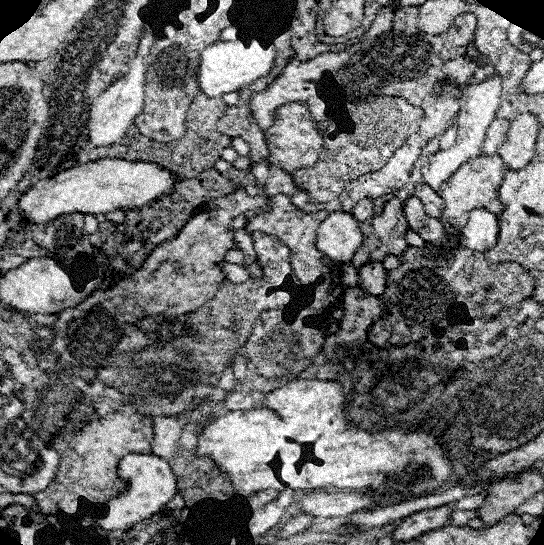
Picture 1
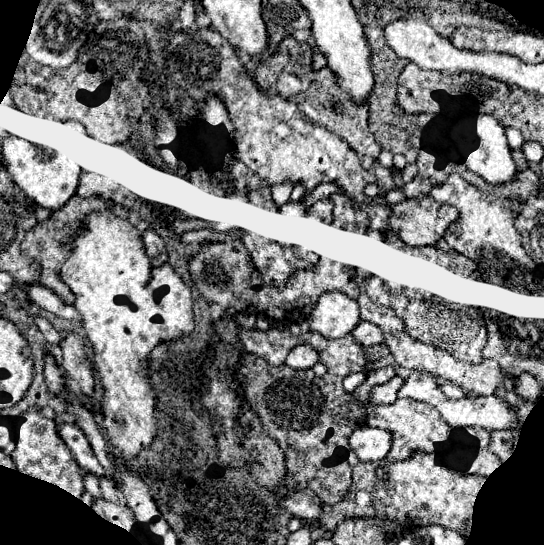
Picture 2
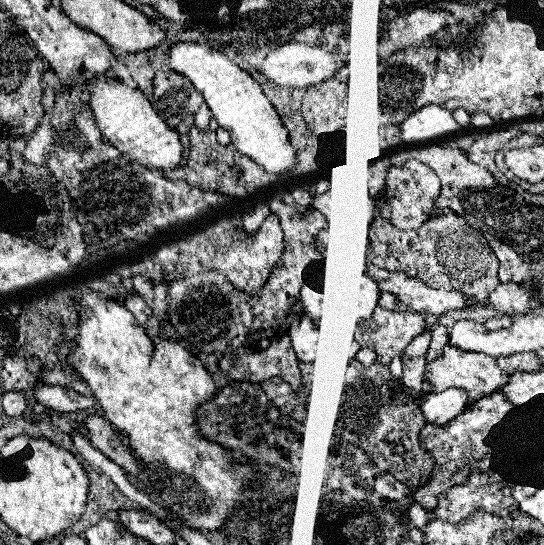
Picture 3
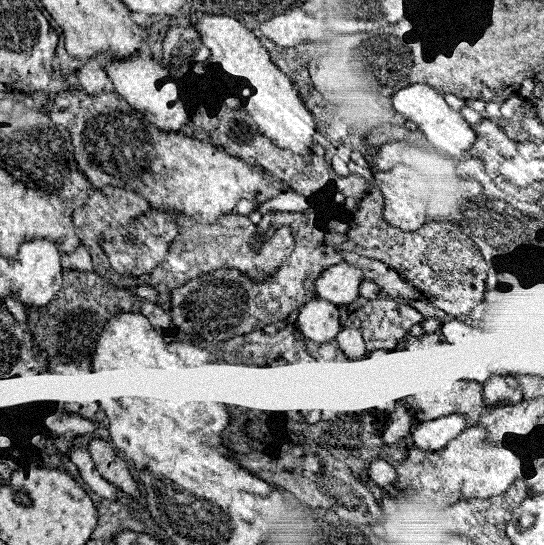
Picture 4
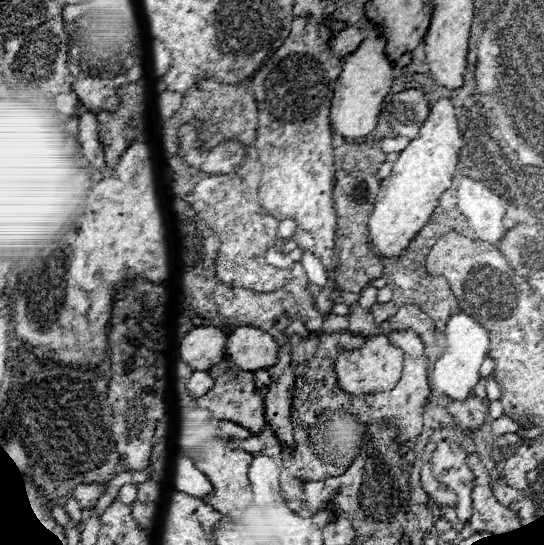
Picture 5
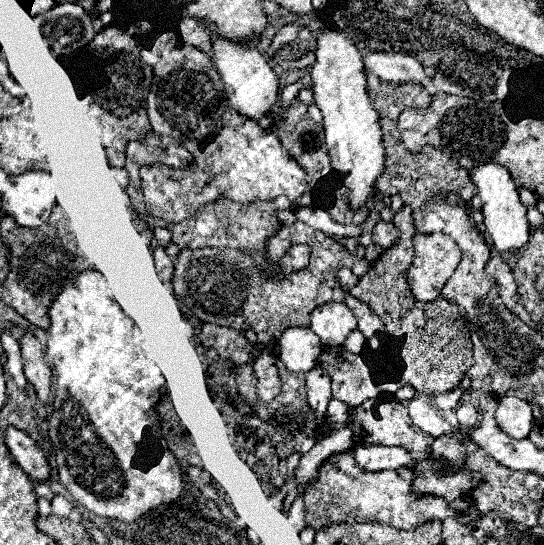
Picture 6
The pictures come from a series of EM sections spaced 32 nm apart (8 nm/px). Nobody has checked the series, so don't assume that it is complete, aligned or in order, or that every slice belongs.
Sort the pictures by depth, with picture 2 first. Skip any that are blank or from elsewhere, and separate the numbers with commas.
2, 1, 3, 5, 4, 6

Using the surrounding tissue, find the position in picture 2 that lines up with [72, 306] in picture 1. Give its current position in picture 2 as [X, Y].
[220, 35]

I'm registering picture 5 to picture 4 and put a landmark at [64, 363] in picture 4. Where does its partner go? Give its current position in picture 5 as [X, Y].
[125, 123]

